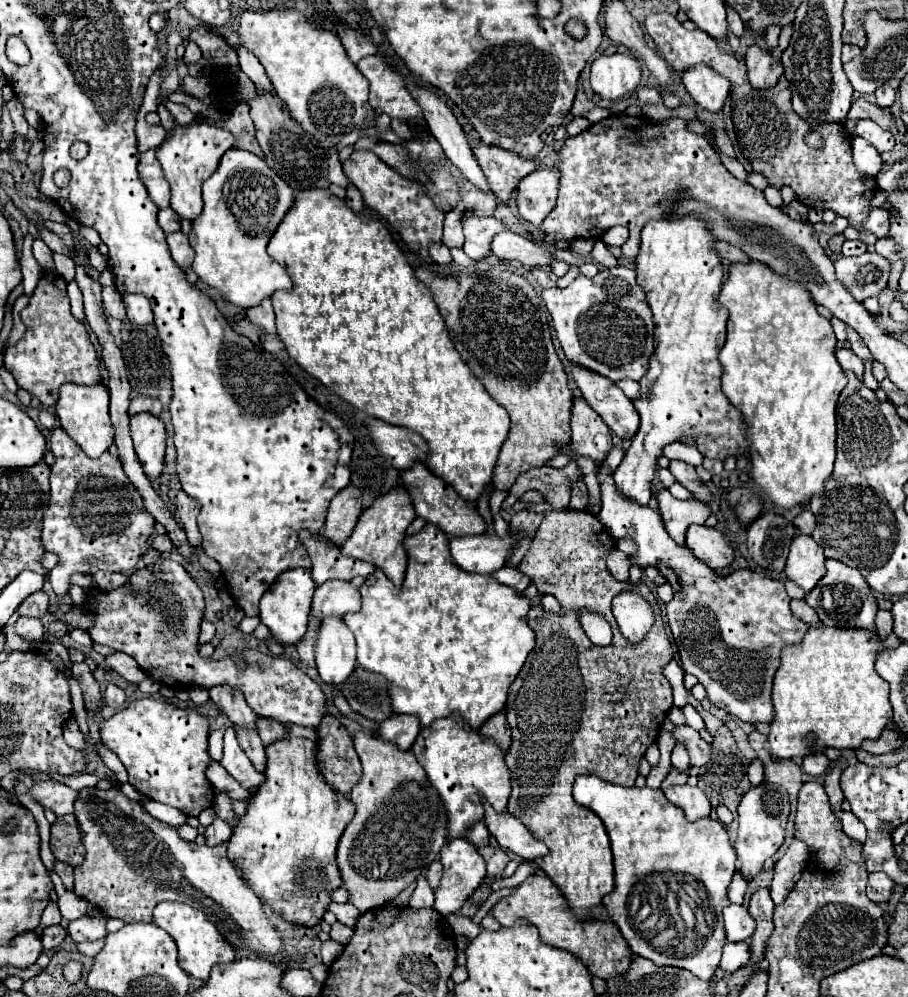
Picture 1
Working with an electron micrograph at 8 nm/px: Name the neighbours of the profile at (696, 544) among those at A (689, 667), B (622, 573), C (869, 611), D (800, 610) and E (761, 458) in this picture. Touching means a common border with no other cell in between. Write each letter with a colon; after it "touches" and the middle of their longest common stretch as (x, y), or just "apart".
A: touches (699, 559)
B: apart
C: apart
D: apart
E: apart

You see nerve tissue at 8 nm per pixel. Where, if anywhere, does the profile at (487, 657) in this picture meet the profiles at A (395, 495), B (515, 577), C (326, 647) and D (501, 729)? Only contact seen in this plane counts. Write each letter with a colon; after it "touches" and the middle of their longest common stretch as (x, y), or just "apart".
A: touches (405, 568)
B: touches (505, 584)
C: touches (354, 638)
D: touches (490, 717)

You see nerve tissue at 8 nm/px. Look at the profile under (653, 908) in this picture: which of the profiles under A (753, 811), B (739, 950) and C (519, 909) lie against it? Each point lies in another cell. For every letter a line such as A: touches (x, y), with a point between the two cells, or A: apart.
A: touches (736, 856)
B: touches (721, 954)
C: touches (623, 935)

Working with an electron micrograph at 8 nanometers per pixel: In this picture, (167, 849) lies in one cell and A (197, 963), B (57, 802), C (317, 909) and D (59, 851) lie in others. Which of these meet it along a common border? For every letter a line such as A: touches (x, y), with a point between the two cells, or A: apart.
A: touches (202, 912)
B: touches (75, 802)
C: touches (242, 873)
D: touches (82, 839)

